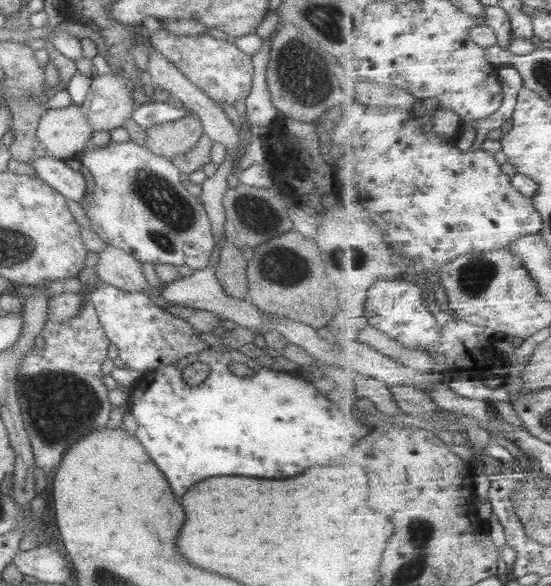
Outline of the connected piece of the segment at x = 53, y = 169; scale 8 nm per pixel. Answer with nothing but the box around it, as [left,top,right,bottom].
[30,156,86,203]

